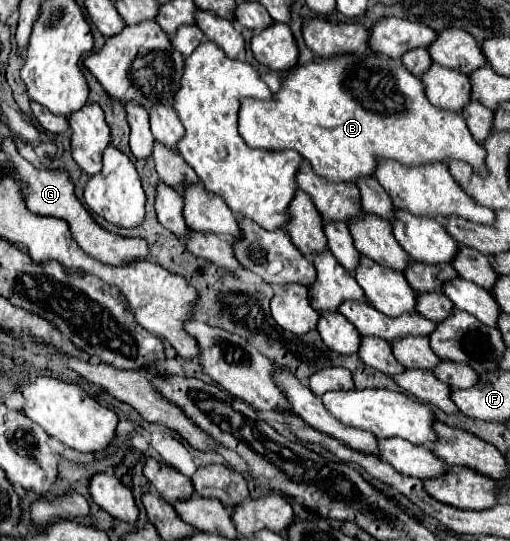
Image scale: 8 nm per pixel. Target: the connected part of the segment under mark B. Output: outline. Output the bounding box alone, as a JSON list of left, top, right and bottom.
[239,55,487,183]

